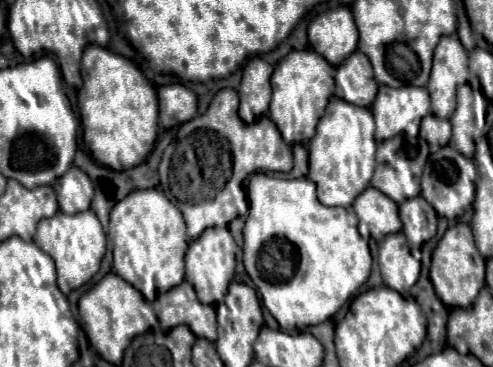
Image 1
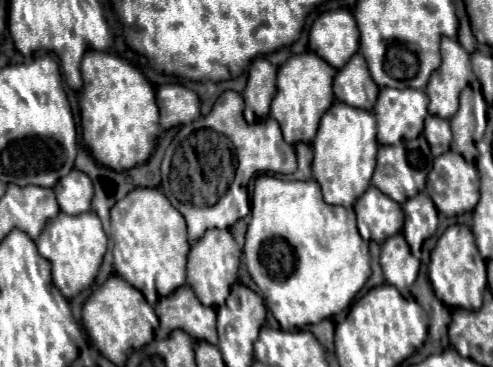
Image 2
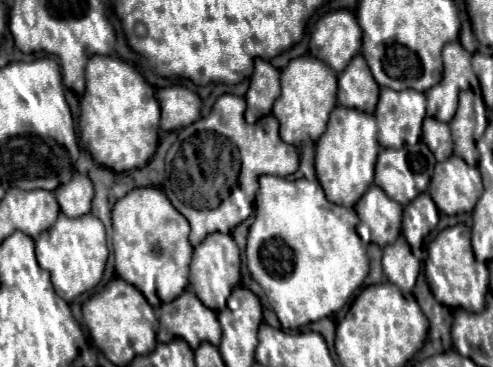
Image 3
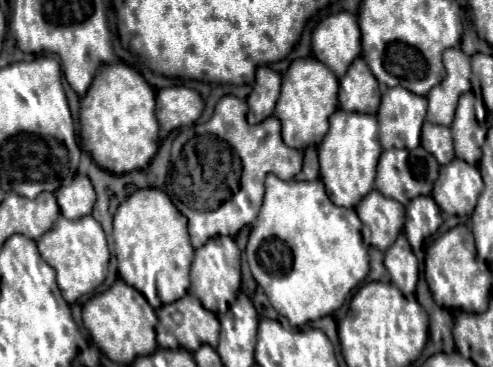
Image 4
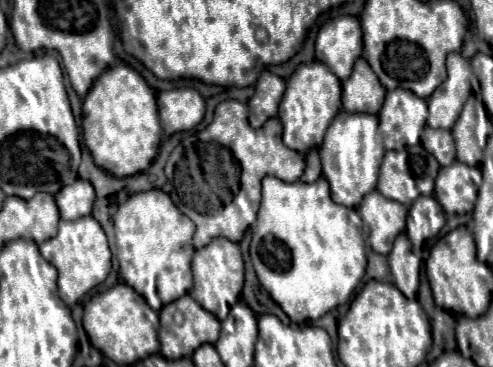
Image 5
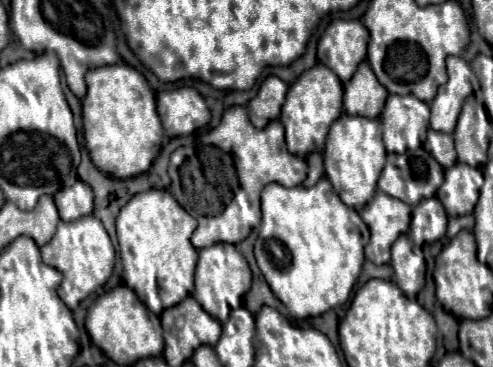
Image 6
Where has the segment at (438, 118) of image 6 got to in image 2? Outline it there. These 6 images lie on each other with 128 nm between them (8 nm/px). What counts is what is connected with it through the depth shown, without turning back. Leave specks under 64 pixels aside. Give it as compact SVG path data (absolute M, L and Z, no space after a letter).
M444 38L442 66L432 74L426 94L430 98L428 112L440 118L452 118L458 112L458 96L472 76L470 54L454 38Z

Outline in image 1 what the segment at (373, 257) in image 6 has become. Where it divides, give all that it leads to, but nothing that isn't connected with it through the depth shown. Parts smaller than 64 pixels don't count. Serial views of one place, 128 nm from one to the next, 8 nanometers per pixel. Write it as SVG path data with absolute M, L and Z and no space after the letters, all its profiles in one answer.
M368 186L356 200L354 212L358 216L358 230L366 239L380 242L384 236L400 232L402 224L398 218L398 204L384 196L378 188Z

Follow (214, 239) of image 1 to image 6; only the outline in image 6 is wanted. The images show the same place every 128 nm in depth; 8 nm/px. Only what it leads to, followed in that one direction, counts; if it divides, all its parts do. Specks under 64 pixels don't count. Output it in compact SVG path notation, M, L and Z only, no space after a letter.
M214 244L208 248L202 248L198 252L198 264L196 264L196 288L194 298L200 300L200 306L216 320L224 322L230 314L230 310L242 306L244 294L250 290L252 284L252 272L246 262L246 258L236 250L234 244Z

